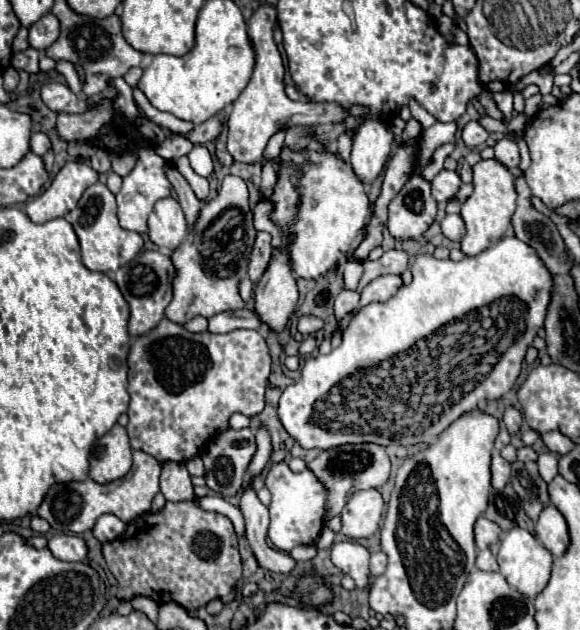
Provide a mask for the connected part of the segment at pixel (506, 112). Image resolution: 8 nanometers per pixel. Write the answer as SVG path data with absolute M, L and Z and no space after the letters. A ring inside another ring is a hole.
M502 91L502 93L494 93L494 101L498 105L498 109L502 111L502 115L506 119L512 117L512 93L510 91Z

